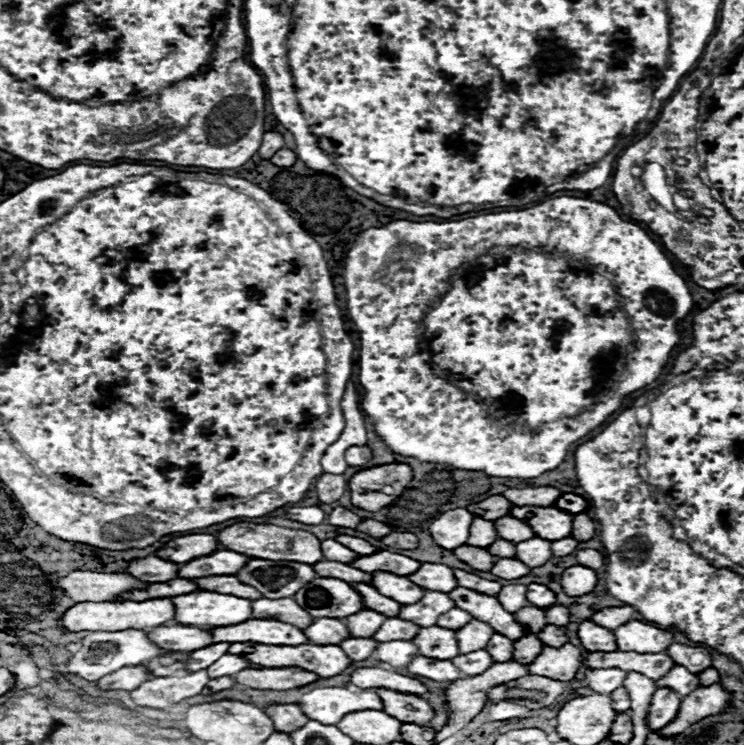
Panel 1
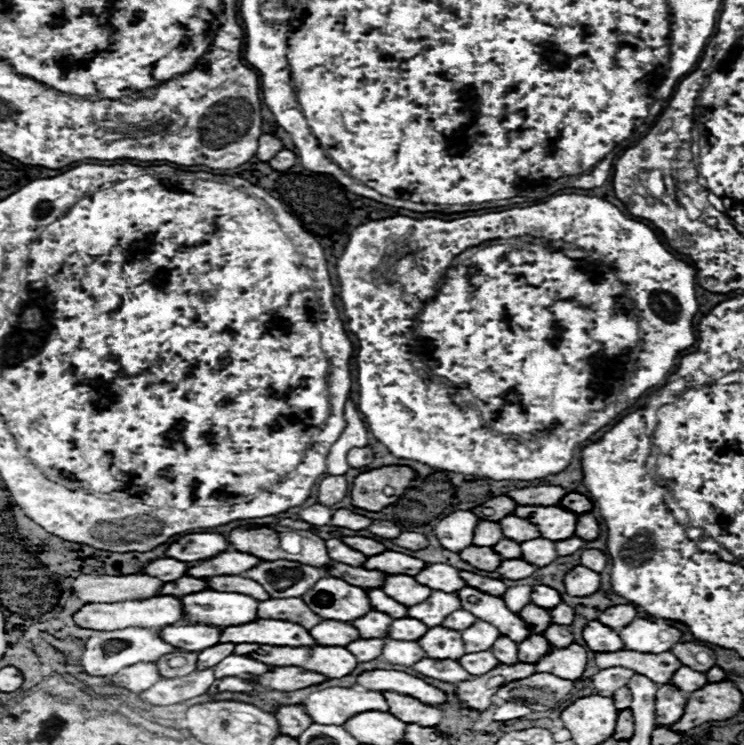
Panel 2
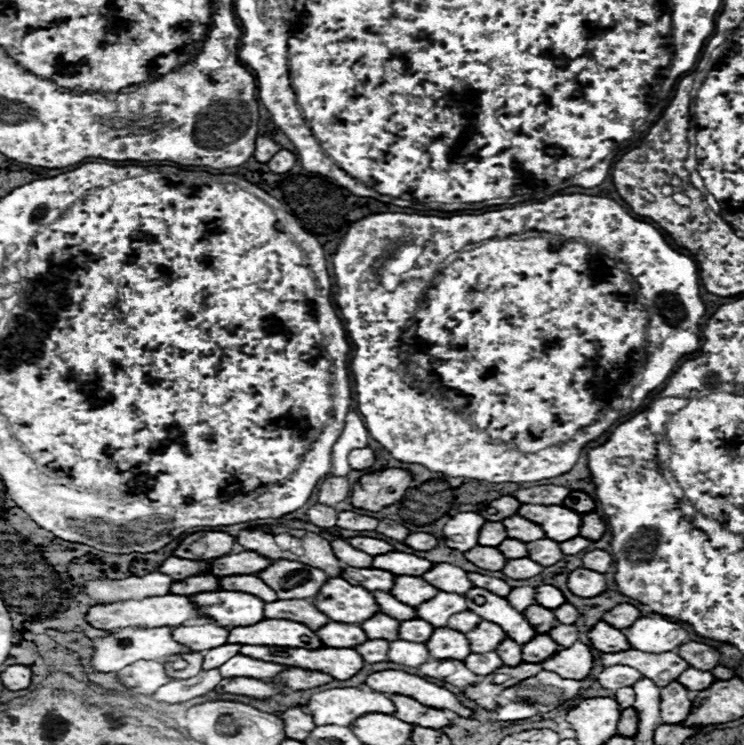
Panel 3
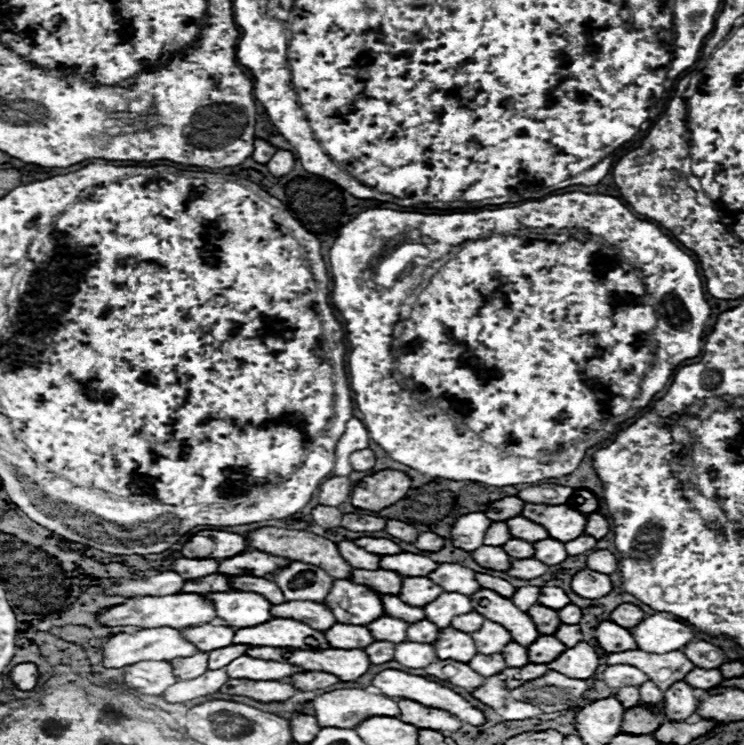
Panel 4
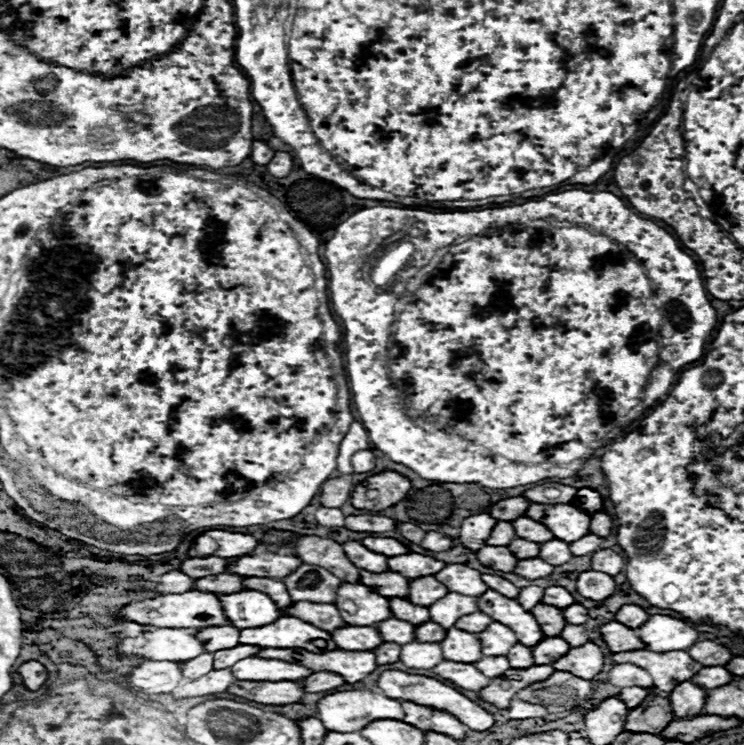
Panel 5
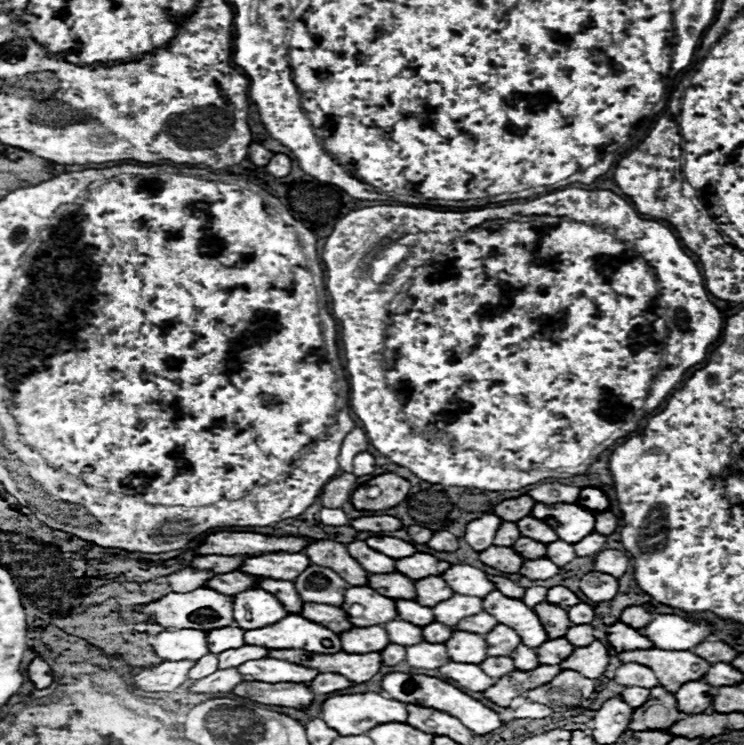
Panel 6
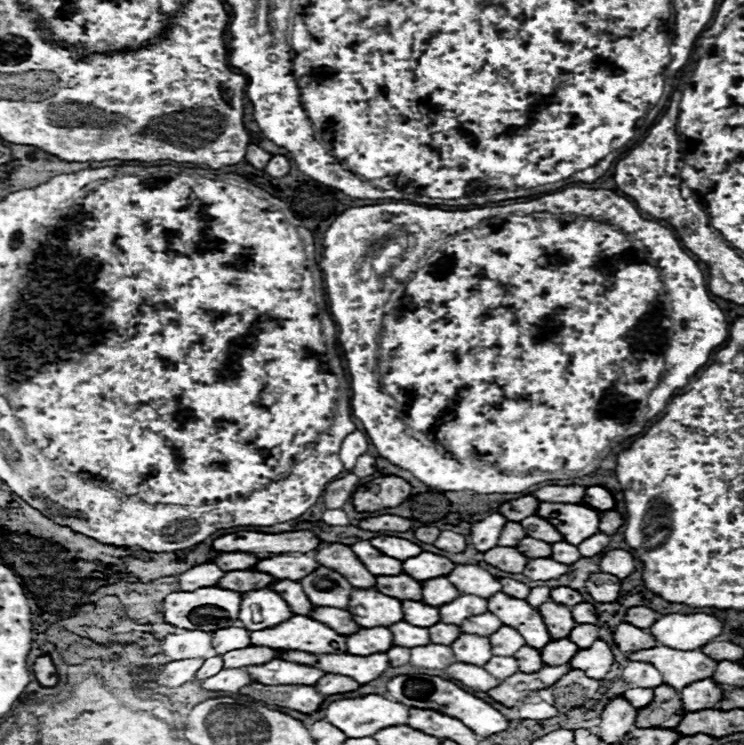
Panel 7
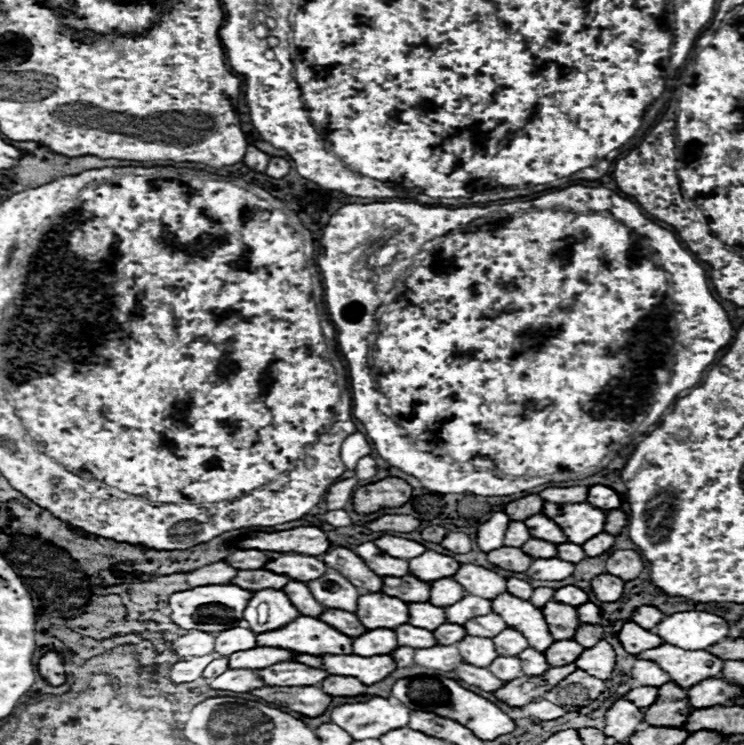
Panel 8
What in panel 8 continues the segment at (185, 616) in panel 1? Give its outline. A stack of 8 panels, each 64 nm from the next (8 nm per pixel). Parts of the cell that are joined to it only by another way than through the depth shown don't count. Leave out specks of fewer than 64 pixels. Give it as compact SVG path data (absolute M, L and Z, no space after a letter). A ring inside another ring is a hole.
M258 590L254 592L248 608L244 610L244 618L250 622L250 630L260 634L260 632L272 632L276 628L282 628L284 624L290 624L300 616L298 608L290 602L290 598L282 590ZM266 602L270 606L268 610L268 622L260 624L258 622L258 604Z

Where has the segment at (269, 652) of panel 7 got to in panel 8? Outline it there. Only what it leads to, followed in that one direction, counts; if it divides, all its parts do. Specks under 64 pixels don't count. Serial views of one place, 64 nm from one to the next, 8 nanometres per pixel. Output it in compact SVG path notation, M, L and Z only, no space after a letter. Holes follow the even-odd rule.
M252 648L252 652L236 652L228 656L230 668L248 668L248 670L262 670L278 662L292 662L296 660L296 652L286 648Z

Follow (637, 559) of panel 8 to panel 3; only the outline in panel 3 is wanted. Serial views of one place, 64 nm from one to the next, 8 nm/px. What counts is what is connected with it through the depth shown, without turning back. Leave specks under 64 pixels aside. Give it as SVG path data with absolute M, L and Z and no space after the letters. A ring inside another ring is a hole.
M592 550L592 552L584 554L584 568L600 572L600 574L608 572L610 566L612 566L612 562L614 562L614 558L606 550Z

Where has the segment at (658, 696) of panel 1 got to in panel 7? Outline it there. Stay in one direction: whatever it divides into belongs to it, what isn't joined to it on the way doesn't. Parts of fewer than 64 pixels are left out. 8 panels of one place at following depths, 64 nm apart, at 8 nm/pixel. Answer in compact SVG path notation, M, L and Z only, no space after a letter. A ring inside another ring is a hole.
M698 680L688 684L688 688L680 690L680 698L686 712L692 712L696 708L712 708L716 706L724 696L724 686L716 684L714 680Z

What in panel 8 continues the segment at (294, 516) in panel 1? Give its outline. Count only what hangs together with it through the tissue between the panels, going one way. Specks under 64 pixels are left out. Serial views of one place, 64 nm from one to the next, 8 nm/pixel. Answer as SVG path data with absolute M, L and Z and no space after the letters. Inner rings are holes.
M330 510L330 512L326 512L326 522L336 526L336 528L344 528L344 526L352 524L348 512L344 512L344 510Z

